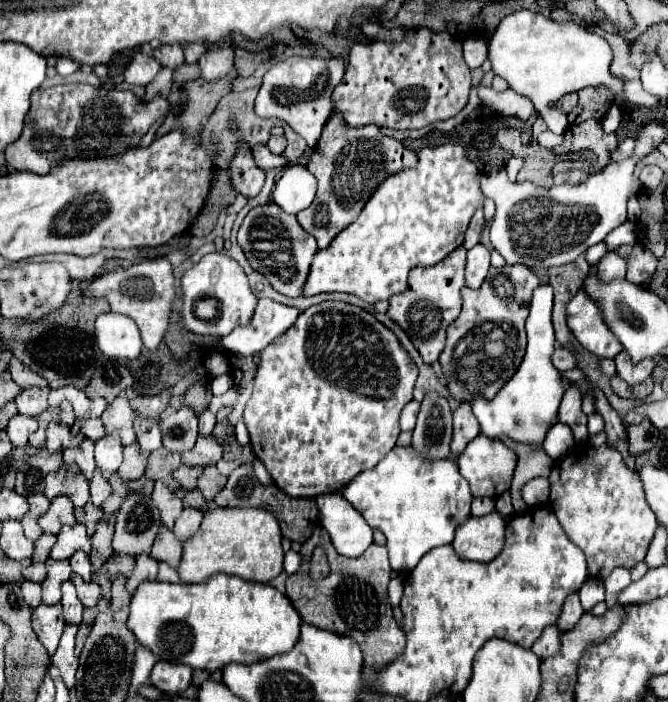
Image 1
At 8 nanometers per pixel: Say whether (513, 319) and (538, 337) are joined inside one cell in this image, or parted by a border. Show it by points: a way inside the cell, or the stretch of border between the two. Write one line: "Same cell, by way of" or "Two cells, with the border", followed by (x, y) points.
Two cells, with the border (517, 371), (517, 368), (519, 368), (523, 361), (528, 344), (526, 321), (530, 312), (529, 306), (532, 300), (532, 293), (534, 289), (538, 288)

